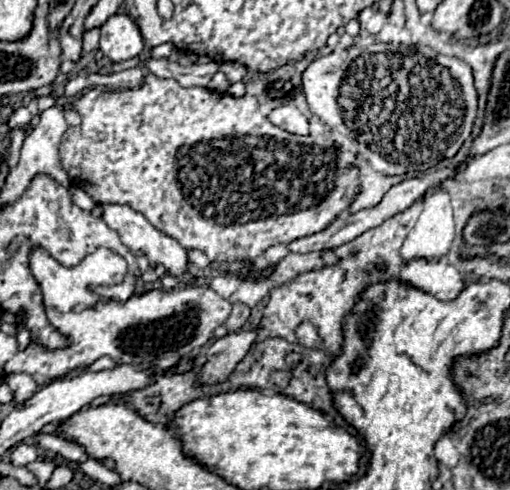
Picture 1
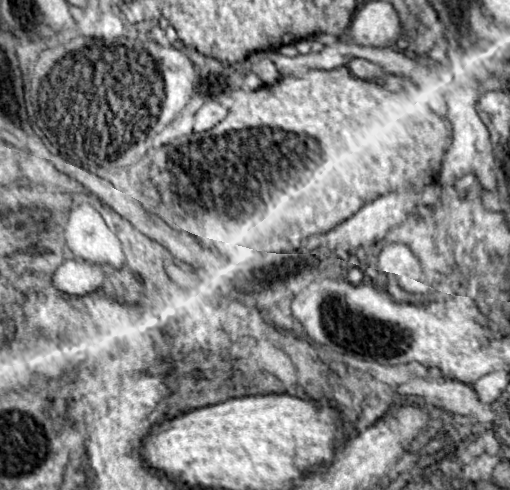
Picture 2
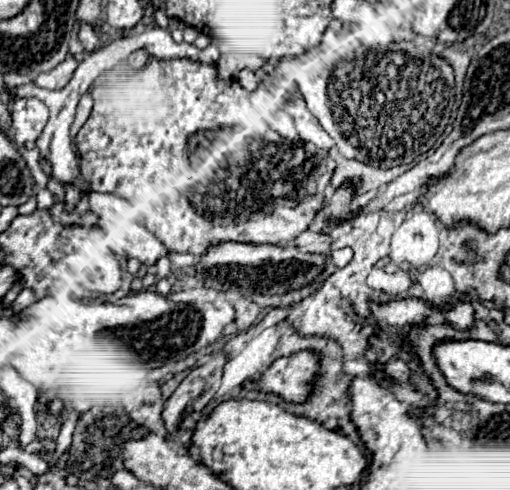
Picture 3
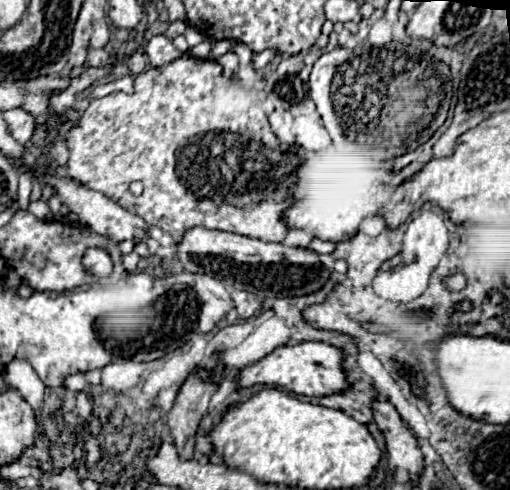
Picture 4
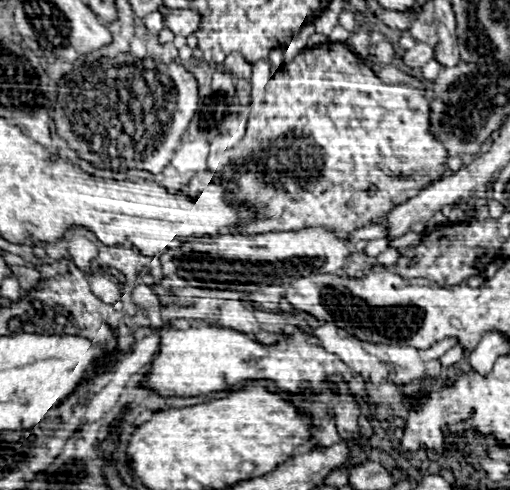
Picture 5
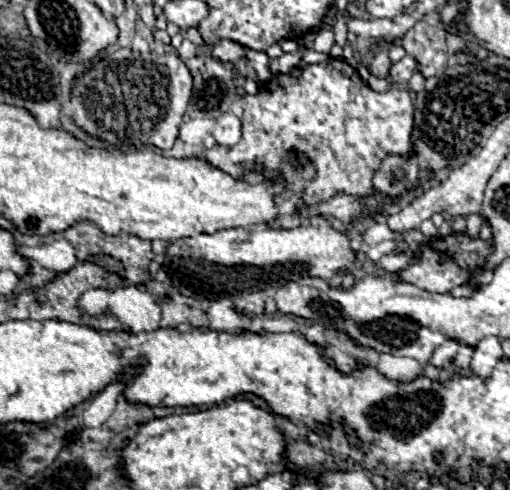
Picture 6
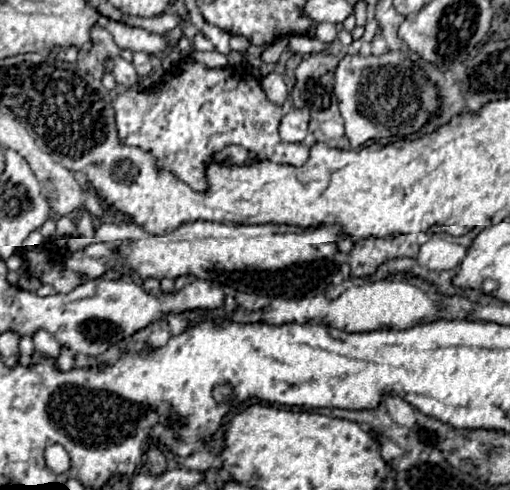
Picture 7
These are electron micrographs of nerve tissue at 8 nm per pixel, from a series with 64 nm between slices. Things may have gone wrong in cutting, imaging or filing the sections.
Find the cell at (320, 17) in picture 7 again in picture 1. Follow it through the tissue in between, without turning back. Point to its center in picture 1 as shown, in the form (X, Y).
(371, 22)

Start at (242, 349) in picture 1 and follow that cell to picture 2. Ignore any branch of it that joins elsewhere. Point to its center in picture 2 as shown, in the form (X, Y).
(312, 375)

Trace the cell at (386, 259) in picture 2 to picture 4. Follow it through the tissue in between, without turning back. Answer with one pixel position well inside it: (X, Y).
(96, 262)

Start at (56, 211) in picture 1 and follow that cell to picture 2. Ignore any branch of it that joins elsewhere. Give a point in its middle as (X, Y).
(457, 233)

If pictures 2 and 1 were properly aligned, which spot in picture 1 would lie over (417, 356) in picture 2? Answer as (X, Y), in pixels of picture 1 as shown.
(101, 353)

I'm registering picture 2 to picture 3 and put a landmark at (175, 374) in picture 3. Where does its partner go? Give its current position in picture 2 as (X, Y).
(344, 367)

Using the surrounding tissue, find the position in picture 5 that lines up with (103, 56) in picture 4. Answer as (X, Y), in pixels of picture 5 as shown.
(421, 49)

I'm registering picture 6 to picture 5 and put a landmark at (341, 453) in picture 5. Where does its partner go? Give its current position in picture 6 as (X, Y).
(327, 466)

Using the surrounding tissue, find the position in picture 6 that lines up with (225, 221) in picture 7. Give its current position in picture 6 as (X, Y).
(297, 222)

